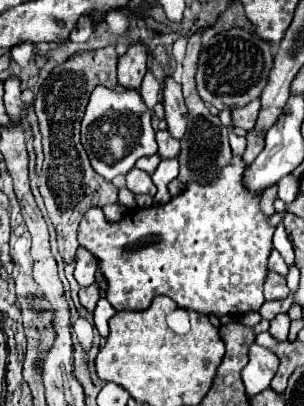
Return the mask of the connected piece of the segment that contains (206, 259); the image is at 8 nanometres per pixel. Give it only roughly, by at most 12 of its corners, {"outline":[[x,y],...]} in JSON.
{"outline":[[243,161],[79,225],[121,309],[263,305],[275,227]]}

